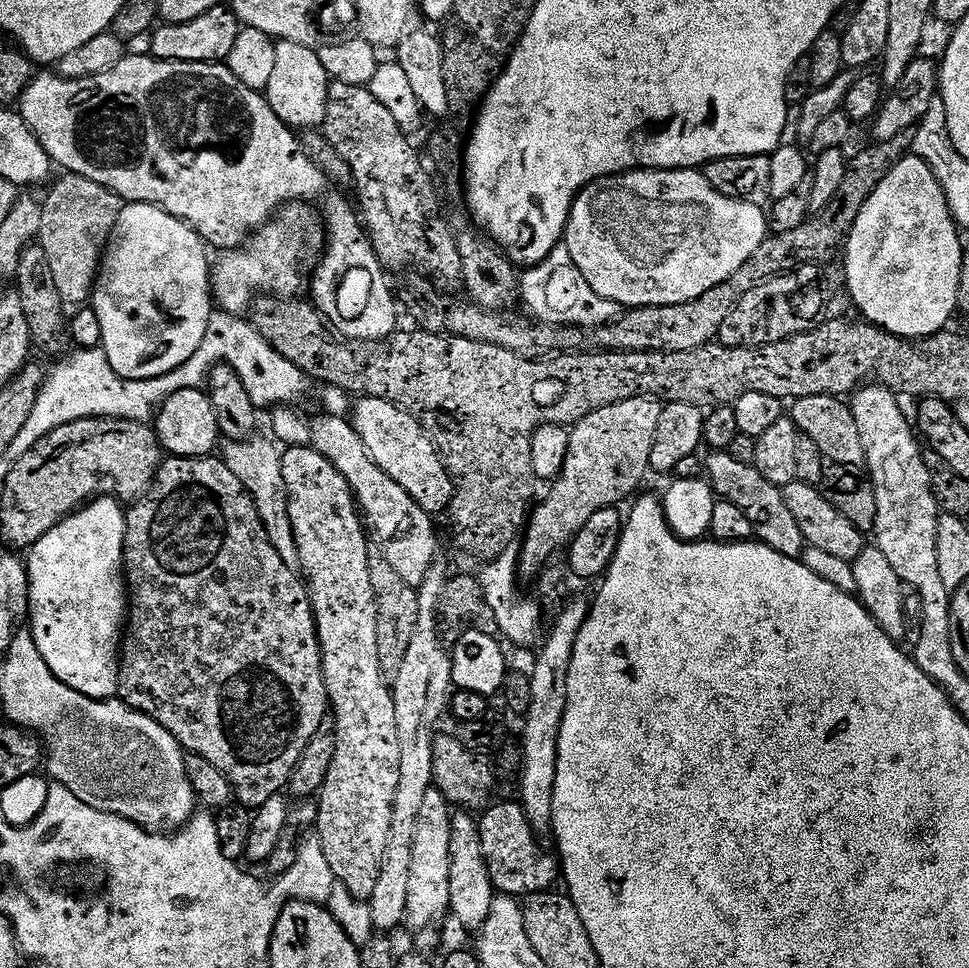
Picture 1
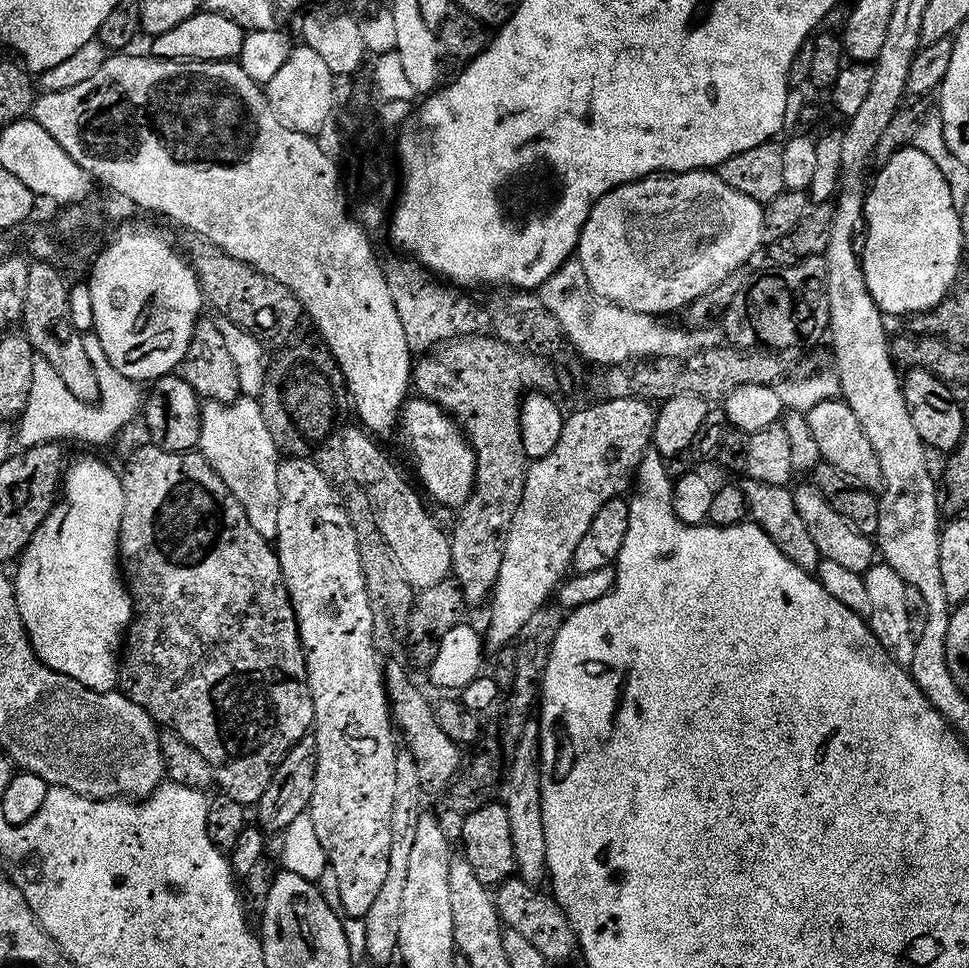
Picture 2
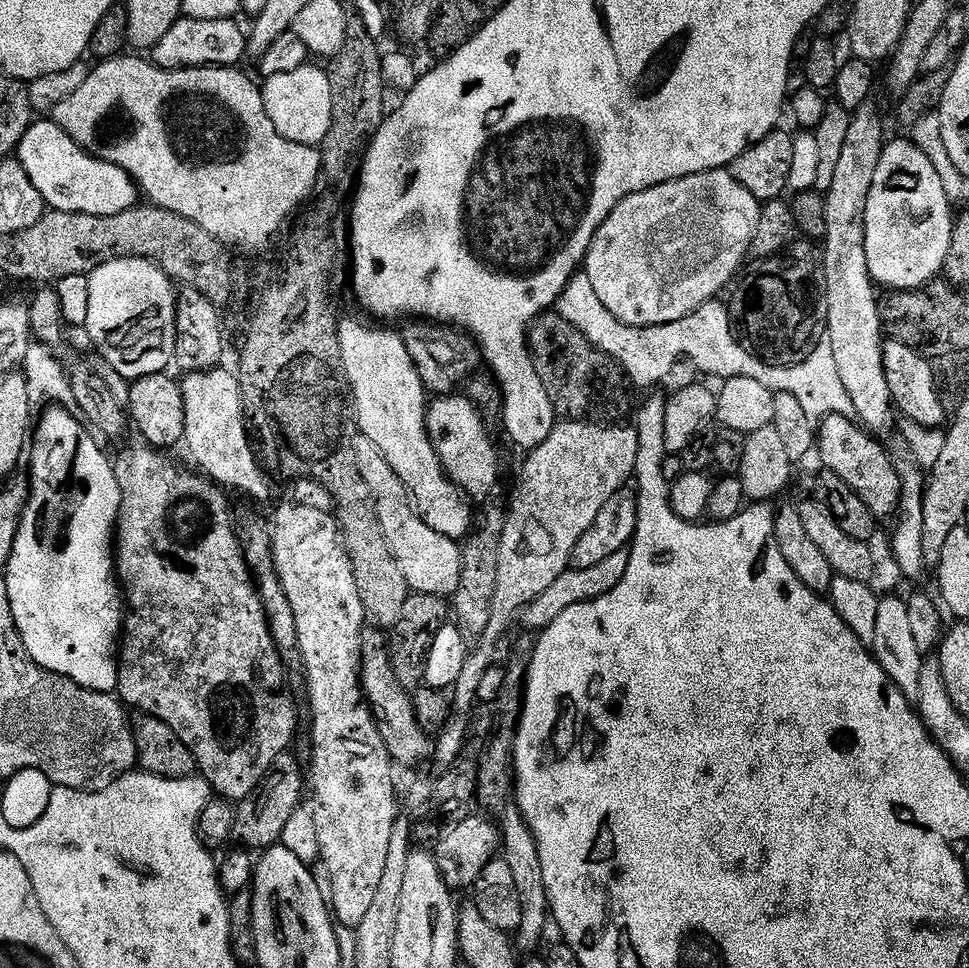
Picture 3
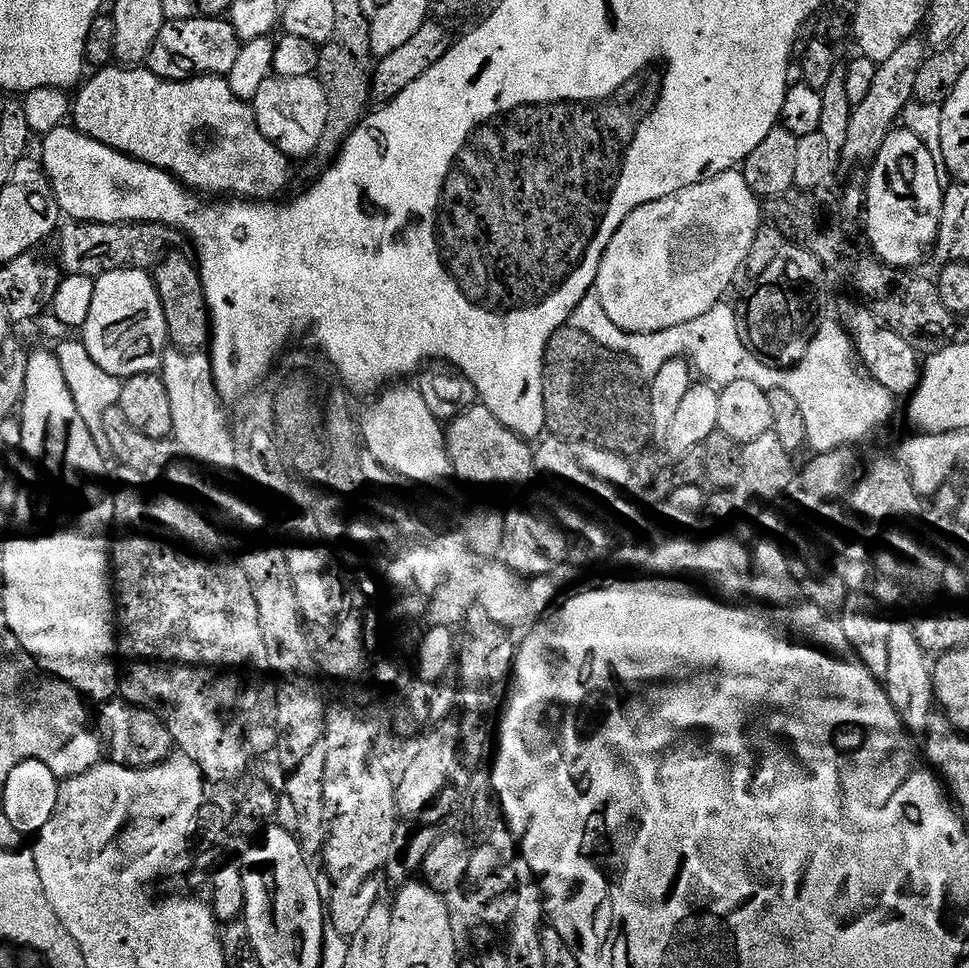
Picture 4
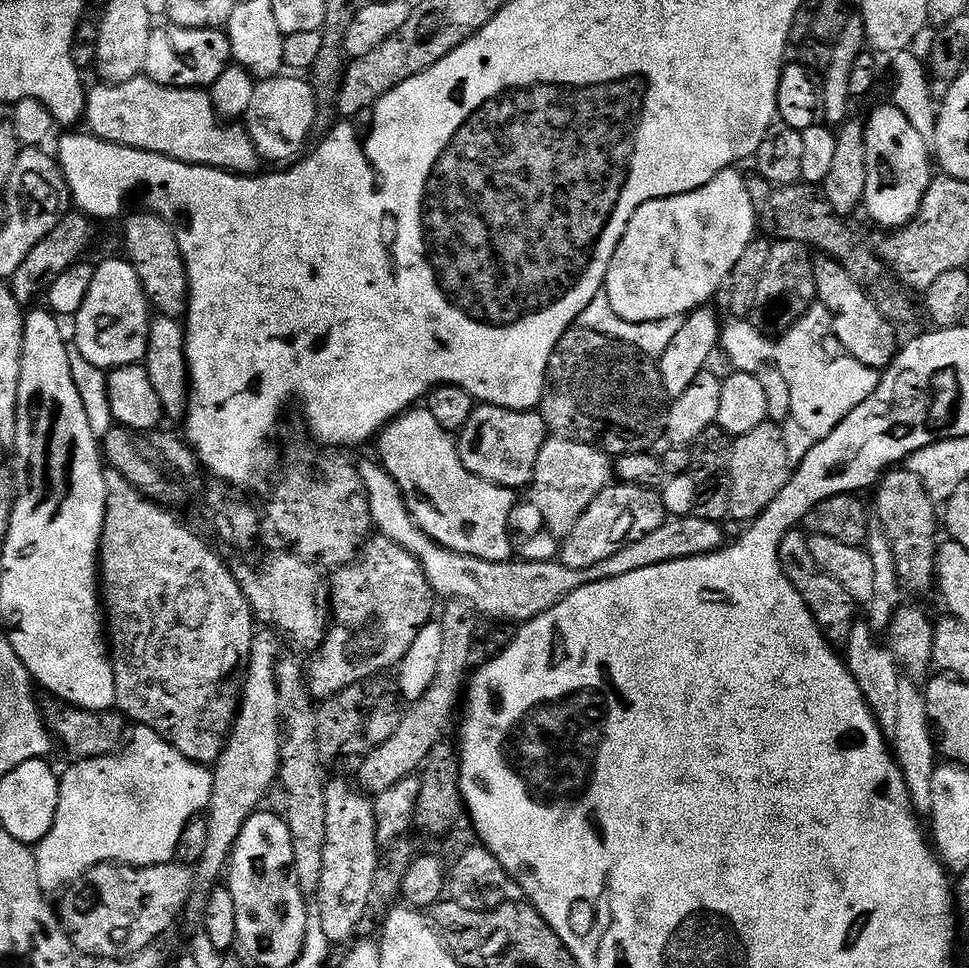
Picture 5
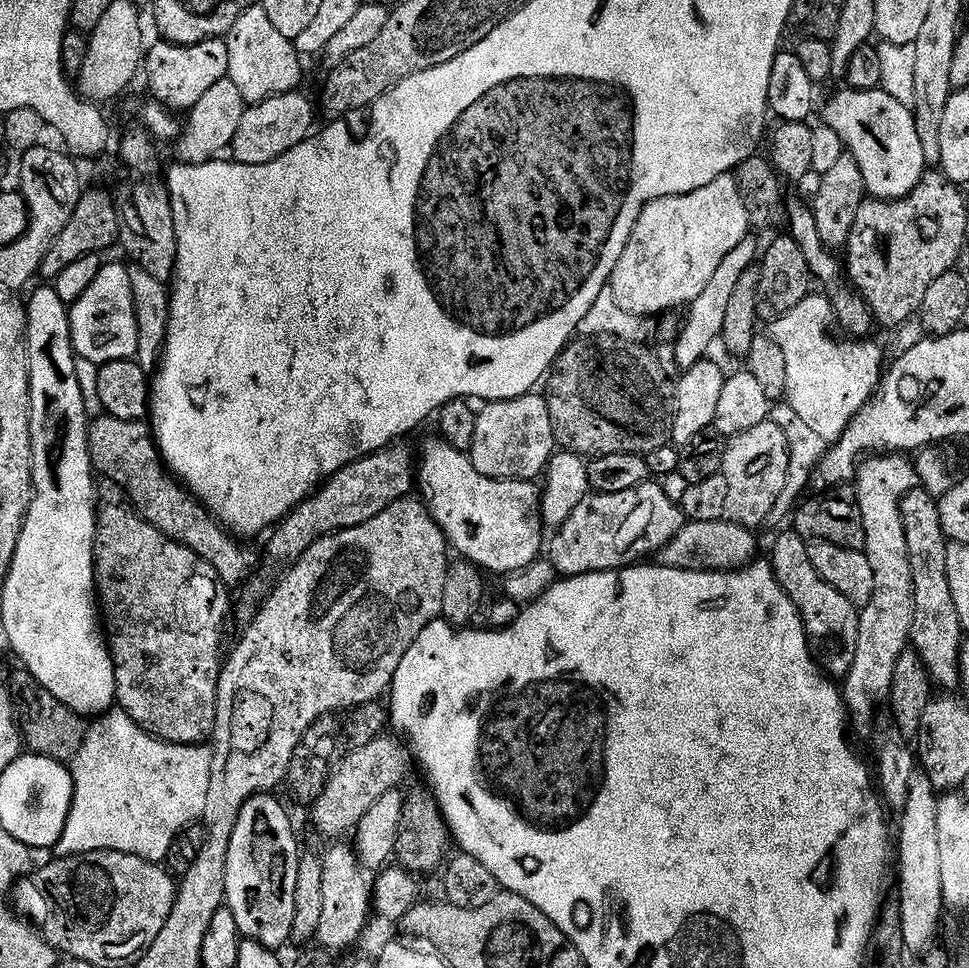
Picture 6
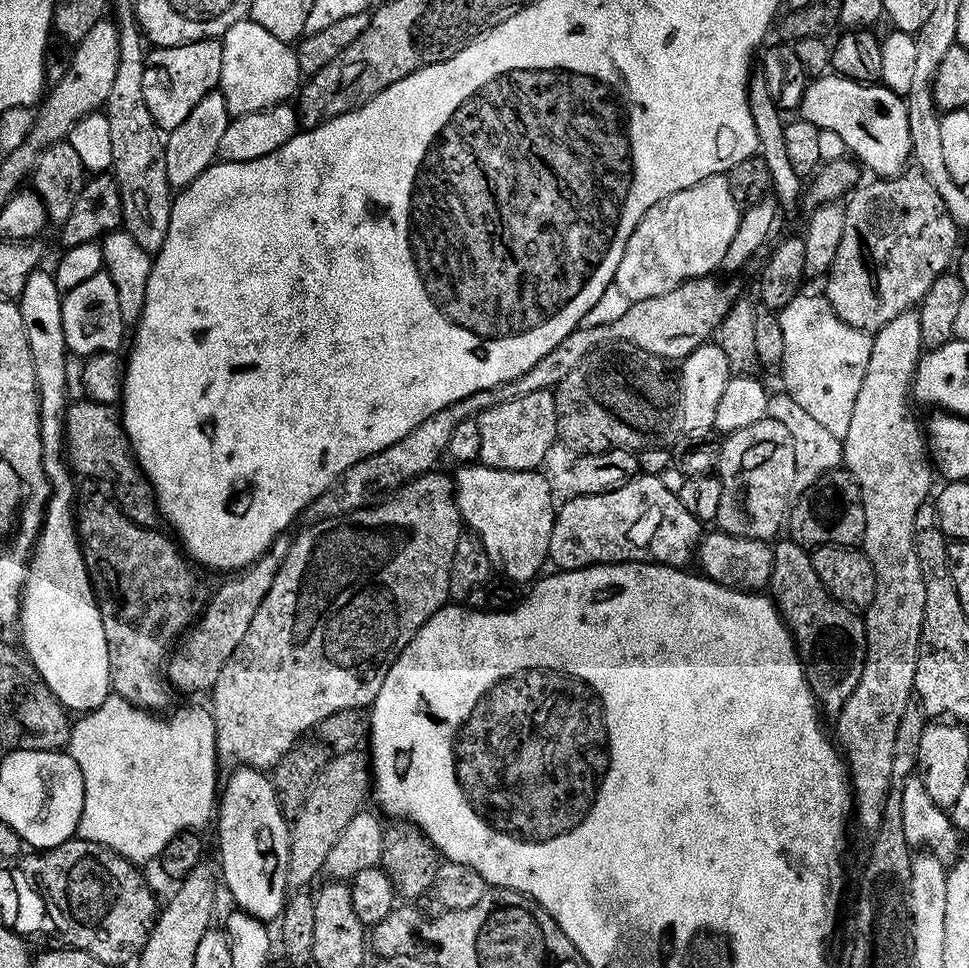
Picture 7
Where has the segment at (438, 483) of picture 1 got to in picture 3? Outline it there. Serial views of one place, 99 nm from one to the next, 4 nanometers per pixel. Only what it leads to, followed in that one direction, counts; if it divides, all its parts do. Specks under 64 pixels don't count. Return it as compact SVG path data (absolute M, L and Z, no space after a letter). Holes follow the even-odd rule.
M464 394L438 396L428 406L428 437L440 464L461 493L473 501L486 499L500 480L500 452L488 433L484 416L485 413Z

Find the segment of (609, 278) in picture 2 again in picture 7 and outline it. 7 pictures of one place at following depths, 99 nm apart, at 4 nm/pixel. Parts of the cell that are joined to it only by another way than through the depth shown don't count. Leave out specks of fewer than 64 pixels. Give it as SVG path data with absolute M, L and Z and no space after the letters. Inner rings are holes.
M727 175L715 176L706 182L702 182L698 186L694 186L690 190L682 190L678 194L674 194L670 198L666 198L660 204L655 204L651 210L644 216L644 221L638 226L638 230L634 230L634 234L628 243L628 249L622 260L622 266L616 275L615 285L622 290L622 293L631 300L632 304L641 304L647 300L654 298L662 298L664 294L670 294L676 288L680 288L683 284L688 284L692 280L703 280L711 277L715 268L719 269L723 265L726 258L726 252L730 250L730 244L734 242L734 234L738 234L738 226L740 225L740 218L742 209L739 204L734 202L734 194L730 194L730 182Z

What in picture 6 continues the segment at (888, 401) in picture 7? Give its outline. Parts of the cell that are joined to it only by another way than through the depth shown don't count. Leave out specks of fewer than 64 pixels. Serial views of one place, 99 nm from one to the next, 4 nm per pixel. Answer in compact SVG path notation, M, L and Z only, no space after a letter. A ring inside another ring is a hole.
M877 454L865 459L856 470L854 495L862 510L862 526L866 526L864 551L870 558L870 567L874 569L874 598L865 608L859 609L858 654L854 654L854 666L843 681L842 695L848 708L849 717L860 728L868 728L876 716L876 707L887 701L892 695L894 668L898 658L909 651L914 626L914 578L910 574L910 554L906 550L906 530L902 526L902 502L918 486L916 465L904 454Z

